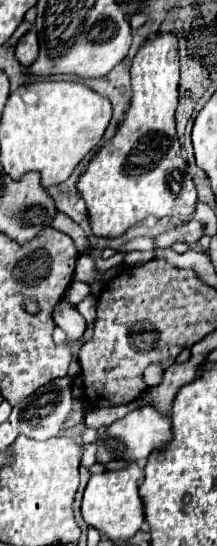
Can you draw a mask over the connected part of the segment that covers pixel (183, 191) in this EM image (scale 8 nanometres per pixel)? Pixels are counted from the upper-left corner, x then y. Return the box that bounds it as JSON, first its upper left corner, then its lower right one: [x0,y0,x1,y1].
[77,33,197,237]

